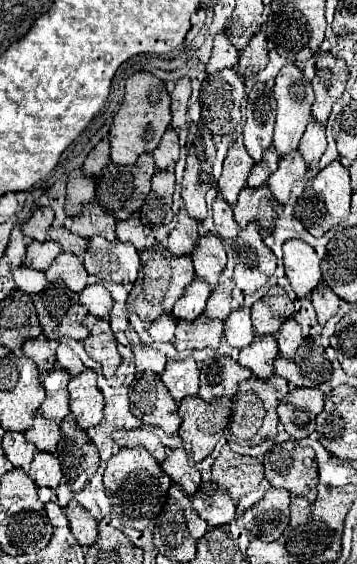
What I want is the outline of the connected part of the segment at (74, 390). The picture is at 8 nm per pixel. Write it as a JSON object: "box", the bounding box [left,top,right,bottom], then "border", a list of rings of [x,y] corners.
{"box":[69,370,103,430],"border":[[[87,370],[69,382],[69,408],[83,430],[99,426],[103,418],[103,396],[95,380],[97,374]]]}

